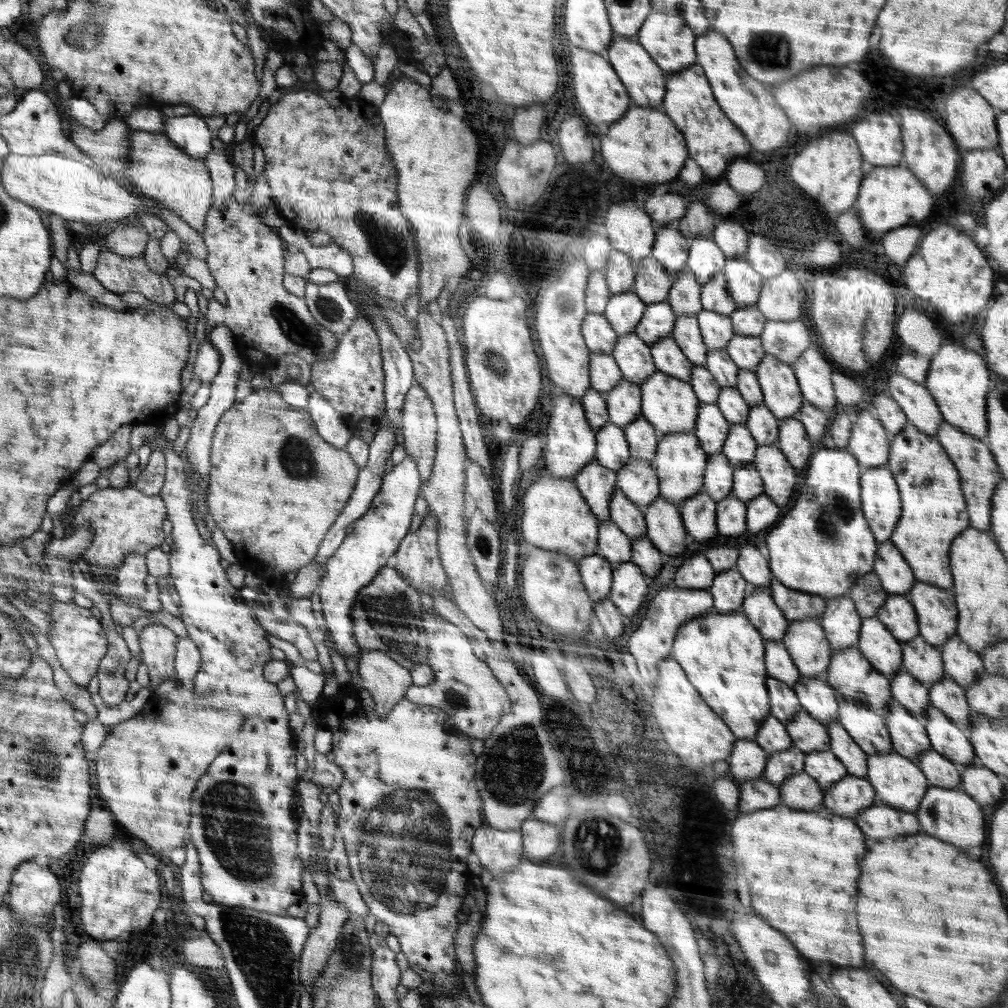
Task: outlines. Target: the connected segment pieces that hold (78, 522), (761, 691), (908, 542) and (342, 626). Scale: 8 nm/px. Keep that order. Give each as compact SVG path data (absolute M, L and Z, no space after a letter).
M128 486L126 488L98 489L87 500L78 505L78 510L72 518L72 530L77 530L89 522L93 537L91 543L82 553L84 560L90 568L90 573L97 584L97 589L108 593L116 588L117 570L123 560L132 552L146 554L162 542L168 540L163 531L163 522L167 518L167 510L162 497L158 494L148 496L138 489Z
M715 611L683 624L677 630L672 645L671 658L680 664L689 682L728 726L736 739L755 740L760 724L771 714L769 696L765 688L768 677L764 666L765 641L743 612L720 614Z
M909 422L907 425L898 433L890 437L890 450L888 456L887 467L891 470L893 477L896 479L896 484L899 488L901 503L902 503L902 512L900 515L900 520L898 521L898 526L894 530L891 539L889 540L900 550L902 556L906 559L906 562L911 565L913 575L916 580L920 582L926 582L932 584L932 586L940 586L940 588L952 588L952 576L950 576L950 562L948 562L948 550L950 550L950 544L952 540L968 528L968 514L964 512L966 510L966 502L964 502L964 495L961 489L961 480L959 477L959 472L954 466L954 463L949 458L948 453L944 450L944 447L938 442L936 437L932 437L924 432L920 432L913 424Z
M406 455L404 460L394 464L392 471L383 476L380 490L368 510L354 522L352 533L346 535L324 566L325 574L316 588L315 595L320 597L331 648L340 657L360 658L362 651L353 633L351 617L354 599L360 589L372 582L377 572L386 565L386 560L398 550L402 539L410 532L415 515L414 504L421 494L421 481L416 461L413 461L412 457Z

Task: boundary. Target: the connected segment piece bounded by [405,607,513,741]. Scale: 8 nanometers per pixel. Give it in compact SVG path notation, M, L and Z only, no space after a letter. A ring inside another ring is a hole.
M422 607L422 624L425 630L429 654L426 664L432 668L435 678L428 686L414 685L406 690L405 698L419 705L435 706L447 712L453 720L453 728L466 733L472 739L486 740L498 723L500 717L508 714L512 701L503 689L492 670L473 653L471 640L458 626L444 620L434 611L426 612Z

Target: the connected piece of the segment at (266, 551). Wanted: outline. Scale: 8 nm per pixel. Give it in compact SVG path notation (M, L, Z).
M270 388L253 390L251 394L248 394L242 401L236 401L232 405L232 408L229 408L222 415L213 434L210 460L207 505L209 506L209 513L212 515L212 520L216 522L218 528L222 530L224 536L233 544L233 548L236 551L245 552L250 556L254 566L257 566L260 571L276 571L278 576L286 575L288 572L295 572L296 574L303 566L313 562L313 558L317 553L320 542L322 542L322 538L324 538L324 534L328 532L328 529L334 524L336 517L346 506L354 490L360 469L359 466L356 466L348 452L346 452L345 448L343 450L336 448L320 438L306 407L302 409L290 407L284 402L282 395L278 391Z

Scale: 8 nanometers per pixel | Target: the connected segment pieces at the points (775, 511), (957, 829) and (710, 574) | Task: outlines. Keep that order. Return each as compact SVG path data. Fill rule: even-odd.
M765 494L747 503L746 526L748 532L758 534L760 530L770 530L780 516L780 507Z
M929 786L915 815L918 817L922 832L936 836L944 842L950 842L962 850L970 846L982 846L986 838L986 830L984 830L986 822L984 822L982 806L961 788L948 789Z
M696 554L678 568L674 584L684 589L709 590L715 575L714 567L706 556Z

